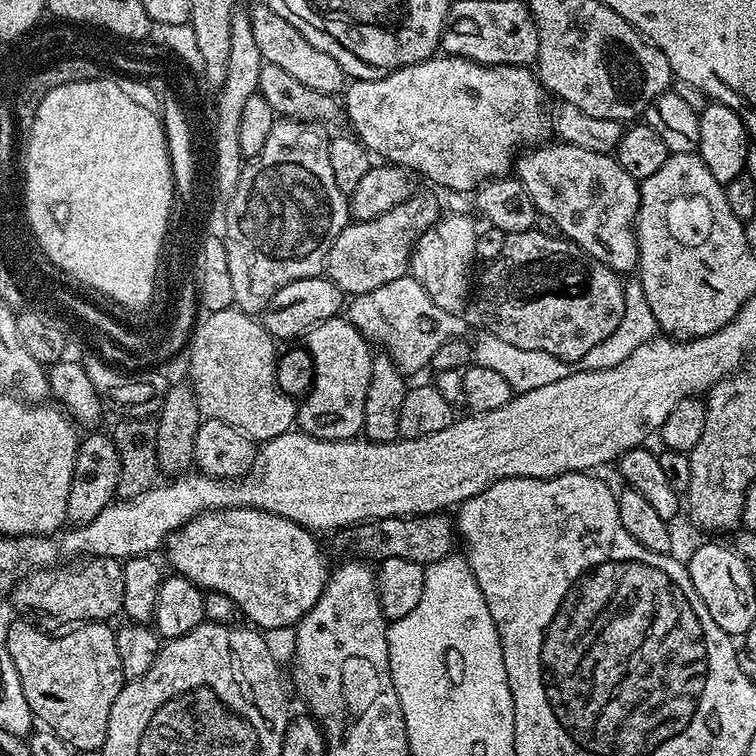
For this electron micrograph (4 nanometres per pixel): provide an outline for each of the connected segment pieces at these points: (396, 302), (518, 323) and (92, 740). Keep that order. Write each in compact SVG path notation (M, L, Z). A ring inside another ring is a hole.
M409 274L394 282L386 282L386 286L378 286L378 290L351 297L346 316L364 335L369 345L381 344L384 347L381 349L405 374L427 369L438 346L442 346L447 340L465 335L463 319L436 306L427 290Z
M534 231L509 232L502 242L502 254L498 254L498 258L494 258L485 268L488 269L480 280L480 316L484 319L483 327L489 333L502 338L505 342L510 342L513 346L521 347L522 350L546 351L547 354L552 354L562 361L578 362L594 346L609 338L622 320L625 281L612 269L598 262L590 253L583 252L577 244L567 238L546 238L546 234L538 234Z
M16 618L12 625L8 628L8 633L2 636L2 643L6 646L6 650L10 654L10 658L14 658L14 670L18 670L18 678L22 681L22 694L26 694L26 702L30 702L30 710L33 717L37 721L40 720L41 725L47 726L51 731L57 732L62 737L69 748L80 752L99 753L100 747L106 742L106 726L110 722L110 706L114 706L114 698L118 698L120 691L124 689L126 683L124 671L122 670L122 661L118 659L118 646L116 645L116 634L113 625L108 622L85 622L79 626L72 626L67 629L65 636L56 636L60 634L44 634L48 636L39 636L38 633L32 632L28 636L28 628L30 624L27 619Z

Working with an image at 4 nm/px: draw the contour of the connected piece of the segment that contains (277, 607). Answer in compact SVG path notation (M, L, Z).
M223 508L221 512L202 512L200 515L195 516L194 519L185 522L178 531L168 537L166 553L168 552L168 560L172 563L171 571L175 575L184 576L190 582L194 582L199 588L203 588L205 592L226 594L226 598L230 598L230 602L236 604L239 615L241 617L245 616L243 619L249 625L255 626L260 630L269 630L268 628L291 629L312 609L314 602L318 602L322 590L328 585L330 579L330 564L324 561L324 552L320 549L319 542L312 536L315 535L309 529L301 526L301 524L296 524L290 518L282 518L273 512L263 512L257 508Z

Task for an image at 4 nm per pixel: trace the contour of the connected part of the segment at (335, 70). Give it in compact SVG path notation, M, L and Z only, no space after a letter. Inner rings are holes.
M256 2L256 5L250 8L250 15L254 39L258 41L258 50L262 50L264 63L286 70L286 74L298 78L302 86L310 86L310 90L318 90L318 94L336 96L343 93L346 77L342 66L338 66L338 62L330 58L330 54L318 50L318 46L310 46L310 42L306 42L306 38L302 38L302 34L298 34L298 30L294 30L294 26L286 22L286 18L274 14L274 10L270 10L270 6L266 6L263 2Z

